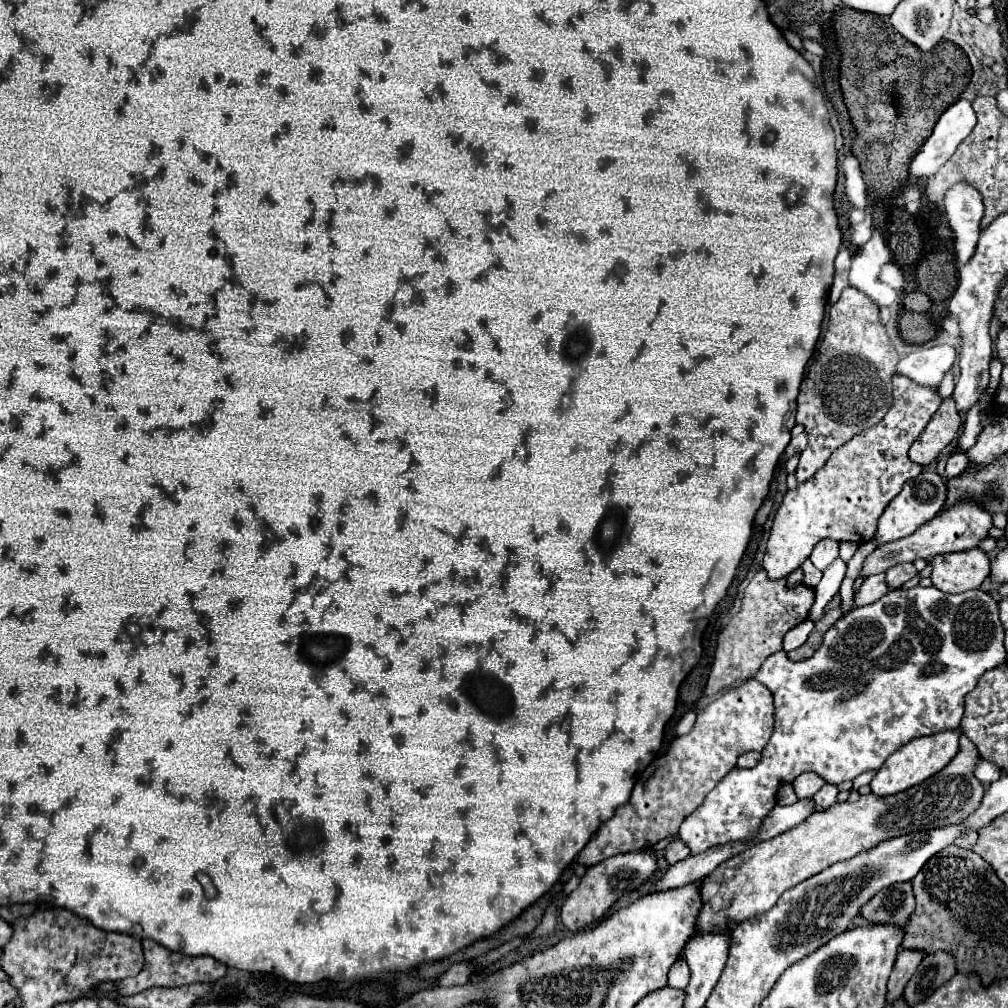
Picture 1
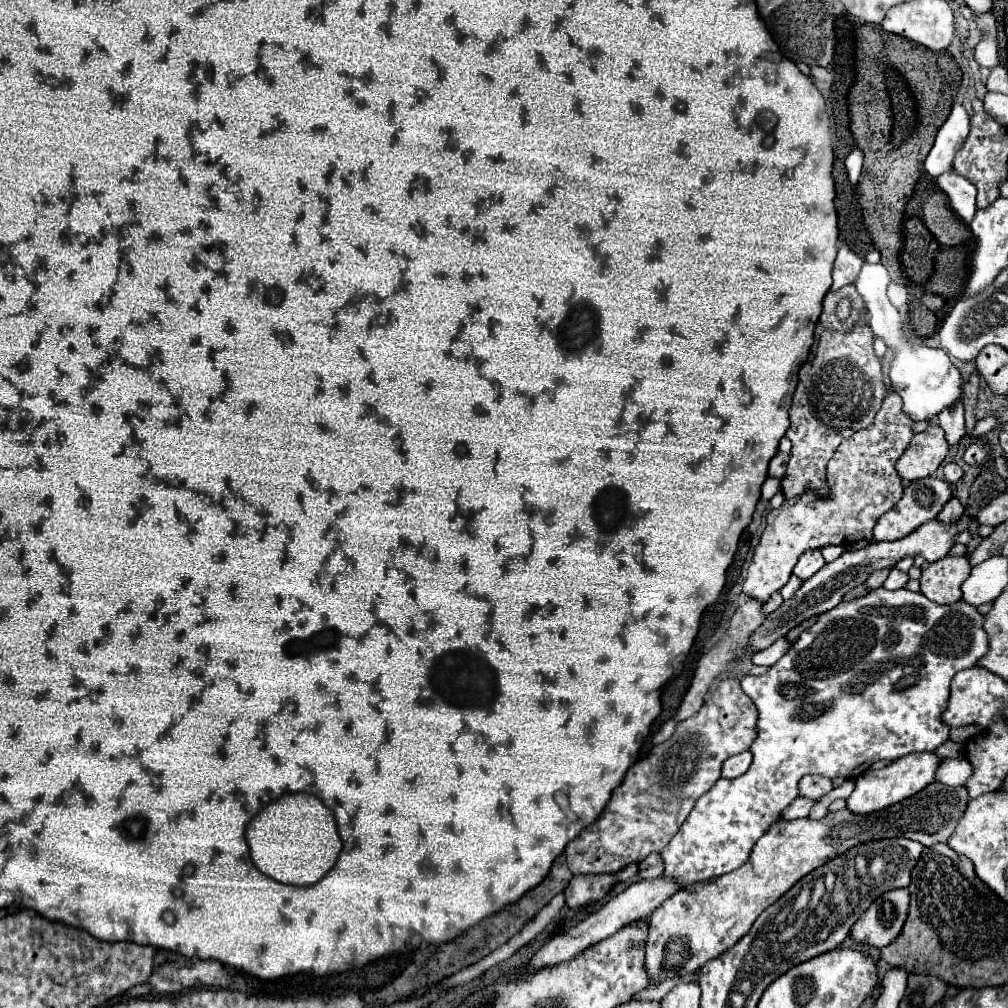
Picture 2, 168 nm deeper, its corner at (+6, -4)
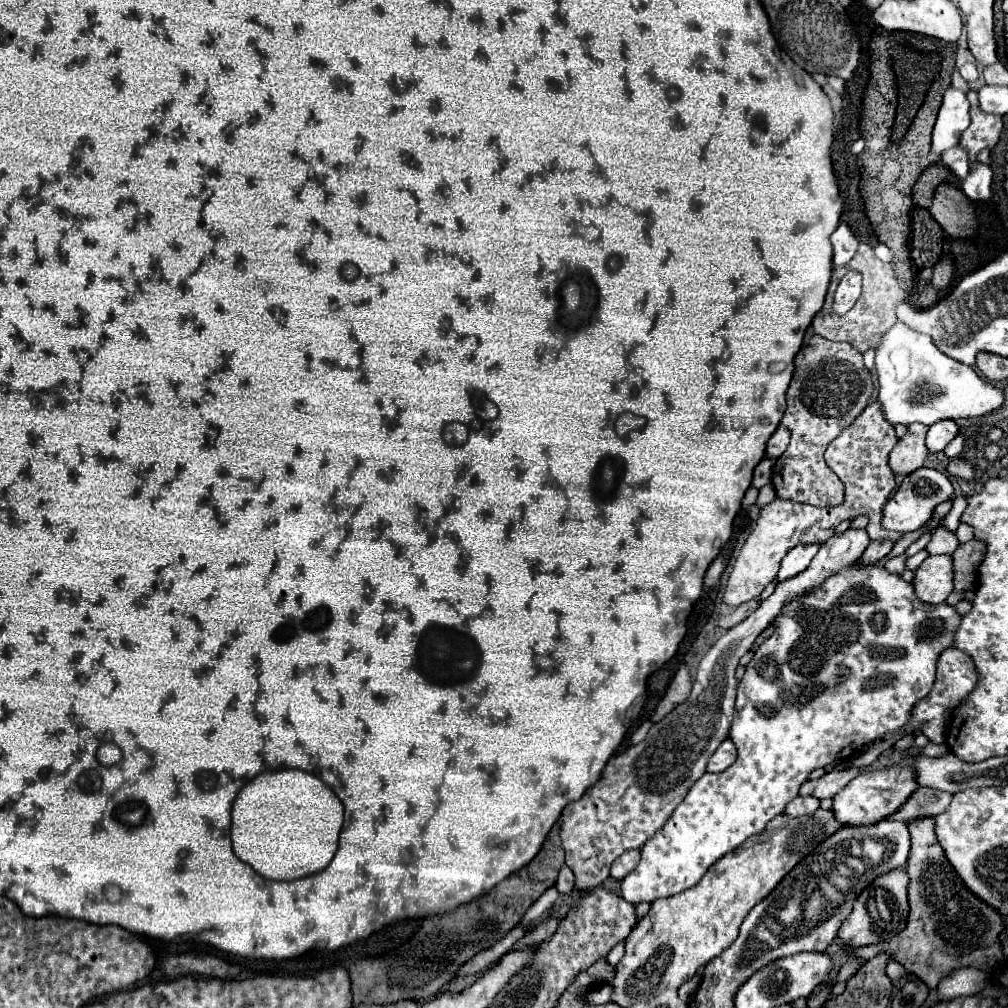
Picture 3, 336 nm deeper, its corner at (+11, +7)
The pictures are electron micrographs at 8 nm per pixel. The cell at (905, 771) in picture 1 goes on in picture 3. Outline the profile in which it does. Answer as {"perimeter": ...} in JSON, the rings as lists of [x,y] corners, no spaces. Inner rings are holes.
{"perimeter":[[[896,764],[890,768],[862,772],[834,796],[832,812],[842,824],[850,824],[850,826],[876,824],[884,820],[888,814],[896,812],[896,808],[904,804],[904,800],[912,794],[912,790],[916,790],[916,786],[918,786],[916,770],[912,768],[912,764]]]}

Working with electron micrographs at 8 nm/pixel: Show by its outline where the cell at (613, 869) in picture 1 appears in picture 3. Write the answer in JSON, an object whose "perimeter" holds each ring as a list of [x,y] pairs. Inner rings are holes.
{"perimeter":[[[562,866],[558,880],[556,880],[556,888],[560,894],[570,894],[574,890],[574,874],[568,866]]]}

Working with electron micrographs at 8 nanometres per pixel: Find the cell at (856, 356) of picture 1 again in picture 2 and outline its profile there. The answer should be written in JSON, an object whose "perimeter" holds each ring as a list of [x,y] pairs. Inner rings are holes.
{"perimeter":[[[859,319],[849,333],[825,329],[819,337],[813,361],[807,361],[801,367],[799,383],[789,409],[791,427],[785,433],[785,437],[789,437],[793,443],[791,459],[781,479],[781,493],[785,499],[801,497],[807,491],[813,491],[819,497],[827,497],[827,461],[841,441],[873,423],[873,417],[879,411],[887,391],[883,385],[881,359],[875,357],[873,341],[873,333],[865,319]]]}

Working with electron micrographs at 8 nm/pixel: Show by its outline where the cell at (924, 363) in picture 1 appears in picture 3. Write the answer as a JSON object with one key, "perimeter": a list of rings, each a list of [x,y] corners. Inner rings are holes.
{"perimeter":[[[900,320],[880,336],[880,344],[876,346],[876,374],[880,382],[878,400],[894,426],[910,426],[914,422],[930,426],[944,418],[982,416],[1004,402],[1000,388],[980,380],[972,366],[944,356],[928,334],[920,334]]]}

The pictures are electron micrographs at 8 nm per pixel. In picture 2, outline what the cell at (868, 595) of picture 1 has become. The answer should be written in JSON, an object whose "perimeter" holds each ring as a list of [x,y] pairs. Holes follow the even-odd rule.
{"perimeter":[[[881,569],[881,571],[873,571],[873,575],[869,575],[869,579],[865,581],[865,585],[867,585],[869,589],[877,589],[877,587],[881,587],[881,585],[883,585],[883,581],[887,579],[889,571],[891,571],[891,569]]]}

